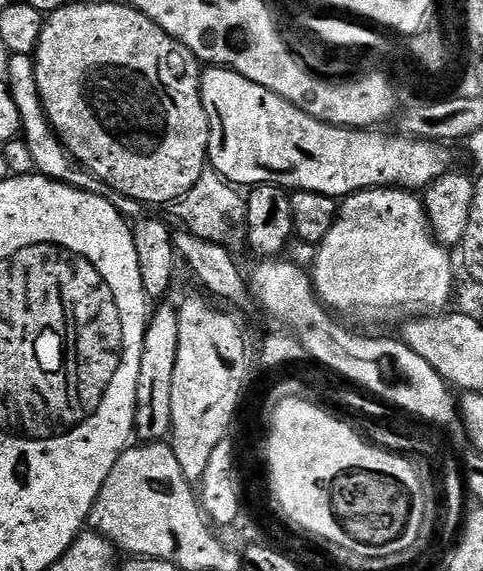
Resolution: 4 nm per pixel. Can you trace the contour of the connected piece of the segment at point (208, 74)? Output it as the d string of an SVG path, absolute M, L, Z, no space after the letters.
M208 66L201 73L200 95L210 124L209 163L224 181L236 188L283 186L289 192L305 190L343 200L360 190L395 188L420 192L453 169L447 145L409 138L399 132L379 134L381 131L376 128L331 126L227 66Z

